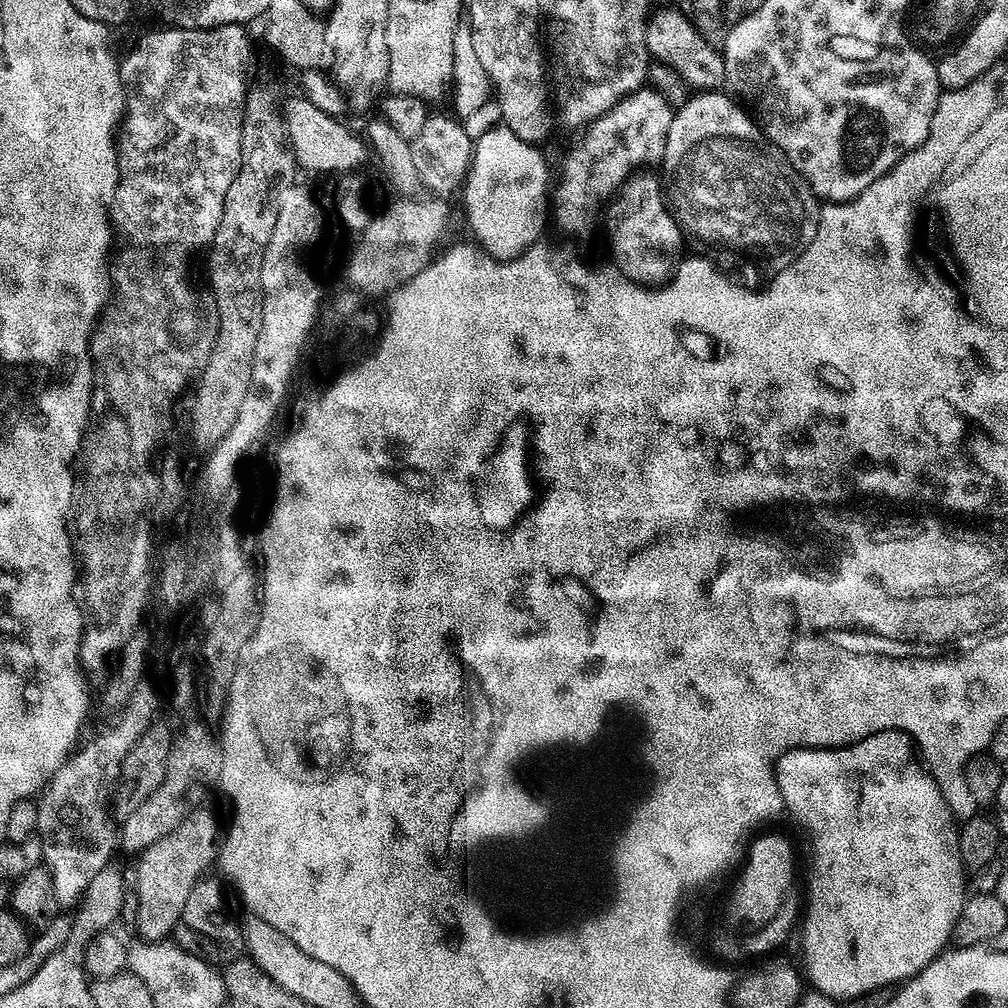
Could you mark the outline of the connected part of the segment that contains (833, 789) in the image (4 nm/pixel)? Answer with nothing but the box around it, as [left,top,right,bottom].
[774,728,966,1002]

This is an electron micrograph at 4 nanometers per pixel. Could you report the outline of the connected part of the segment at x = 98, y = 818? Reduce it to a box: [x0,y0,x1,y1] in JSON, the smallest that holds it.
[35,690,153,906]

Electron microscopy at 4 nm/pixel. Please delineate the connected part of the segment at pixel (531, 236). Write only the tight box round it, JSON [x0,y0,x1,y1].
[462,126,550,260]

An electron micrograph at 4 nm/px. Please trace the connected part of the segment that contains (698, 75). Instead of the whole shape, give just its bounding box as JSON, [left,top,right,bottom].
[644,7,726,90]

